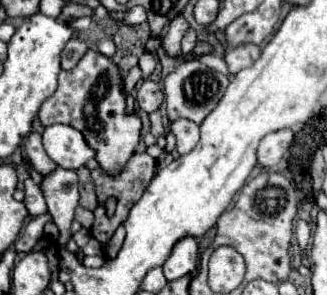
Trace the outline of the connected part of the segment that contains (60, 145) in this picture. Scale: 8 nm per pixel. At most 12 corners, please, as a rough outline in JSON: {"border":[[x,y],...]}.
{"border":[[71,125],[43,131],[57,167],[77,171],[95,151]]}

